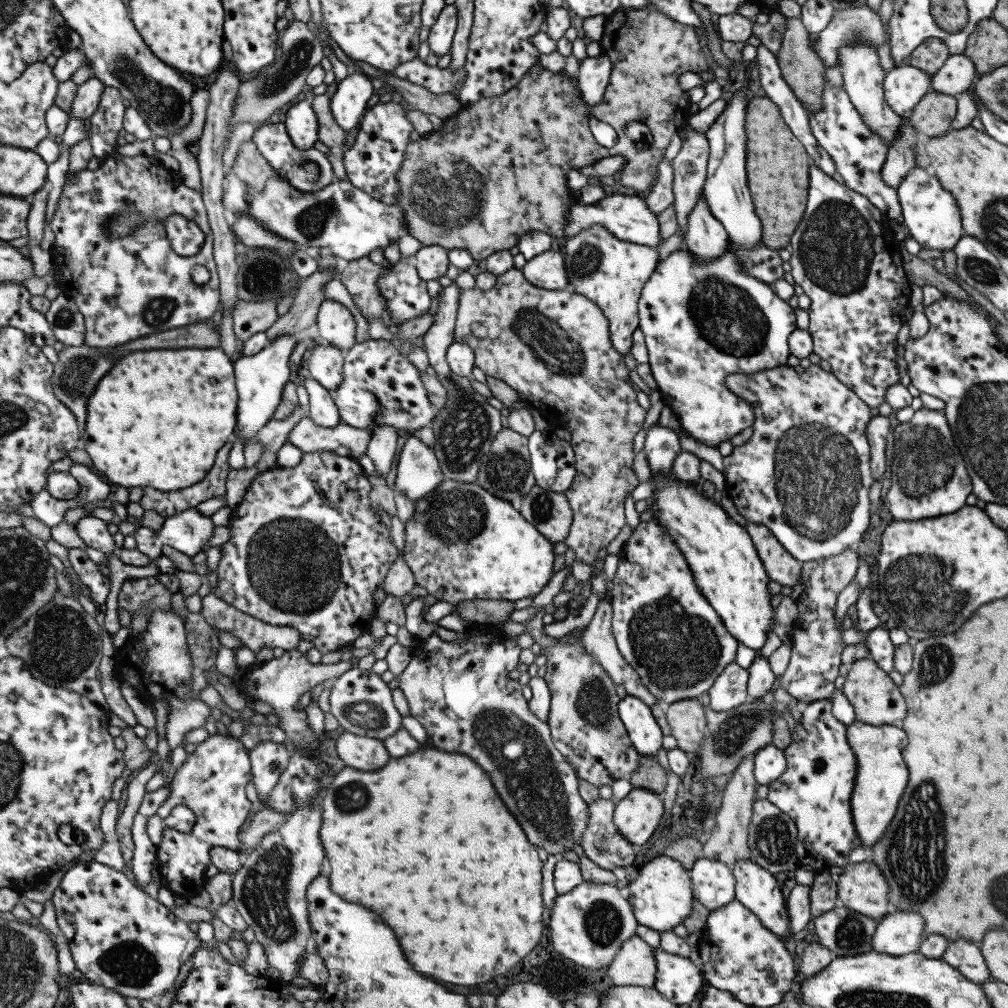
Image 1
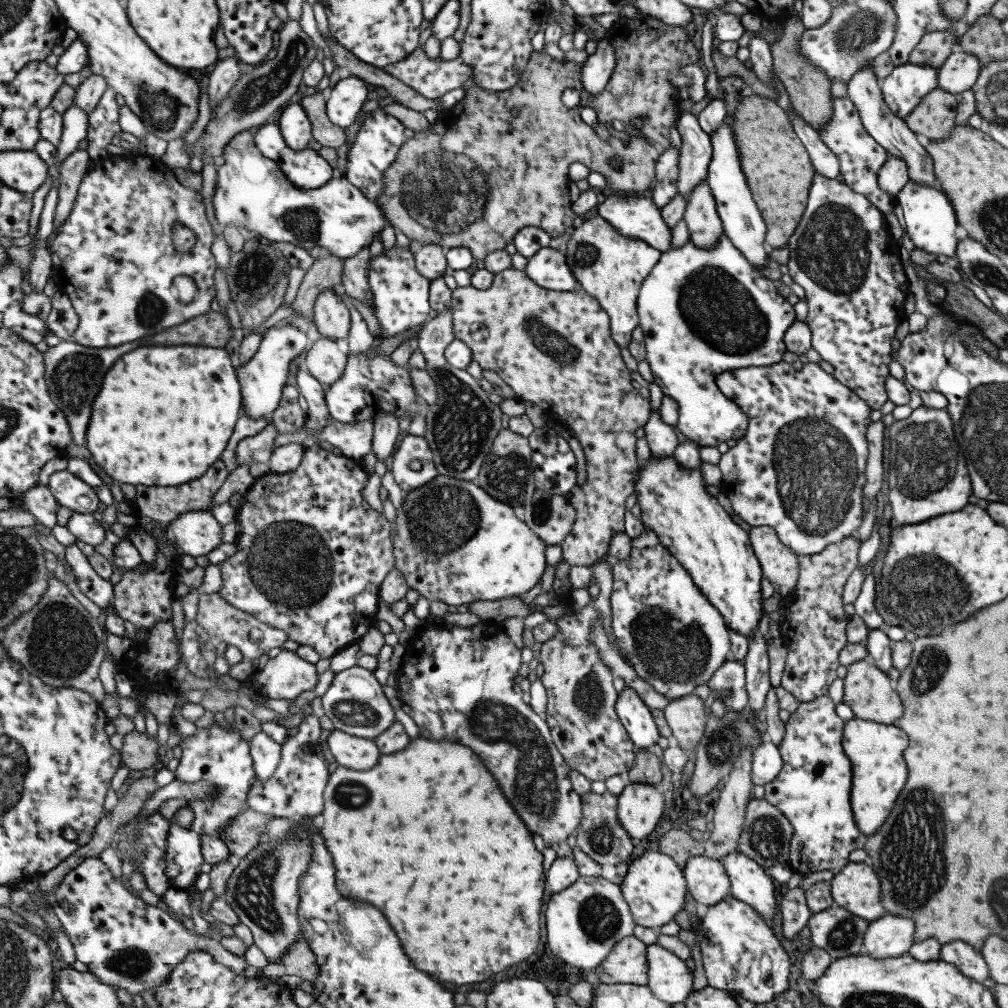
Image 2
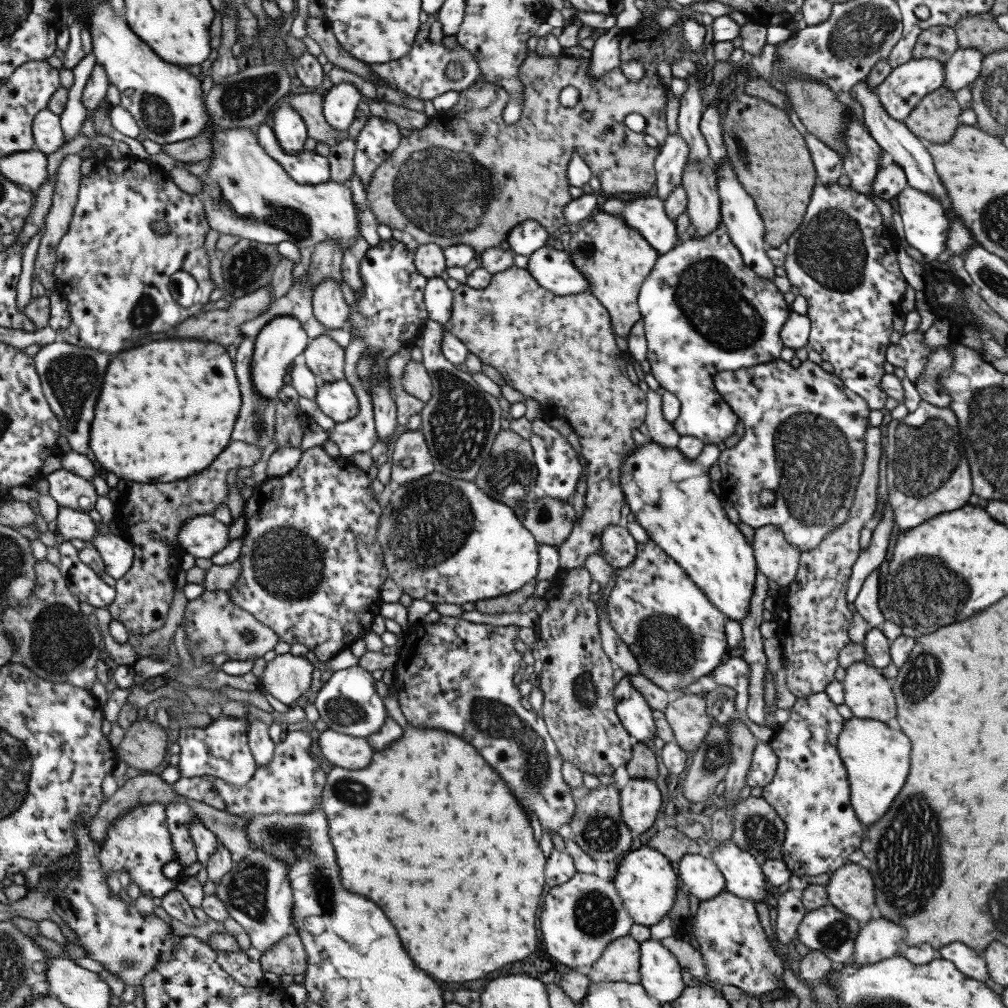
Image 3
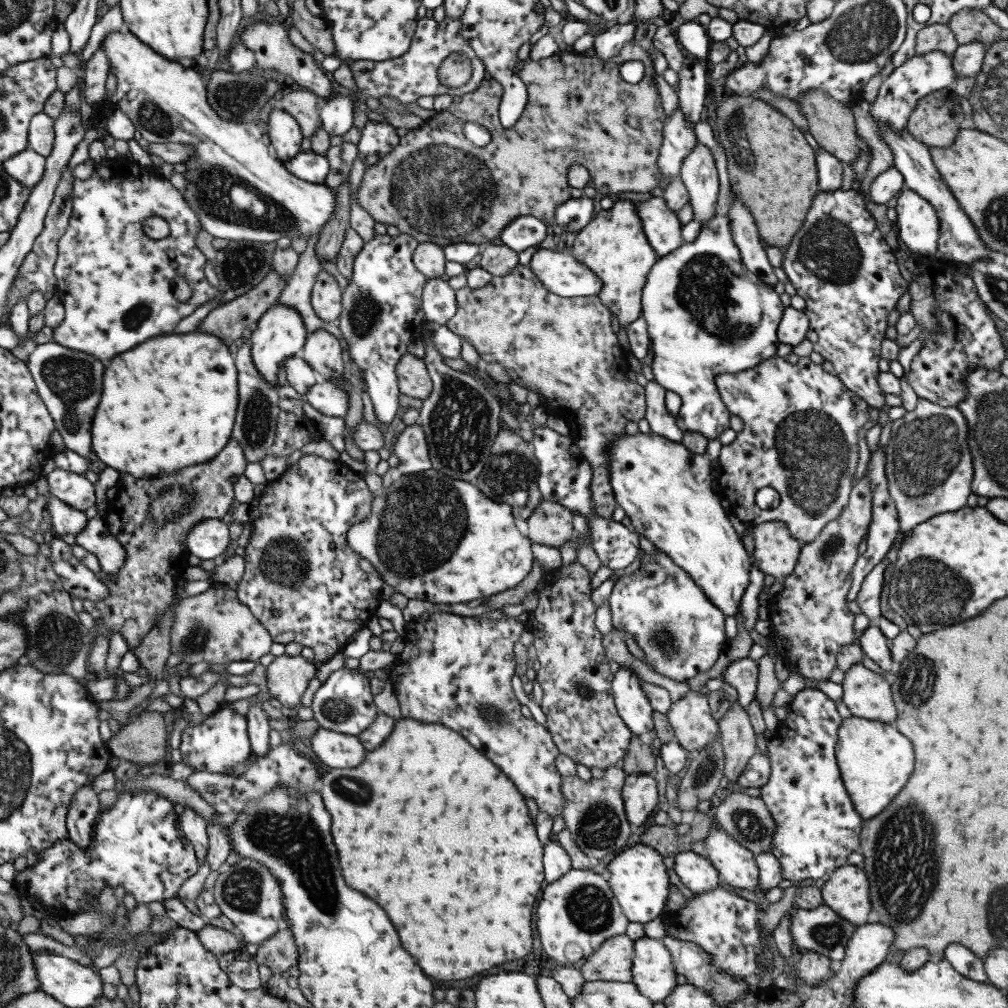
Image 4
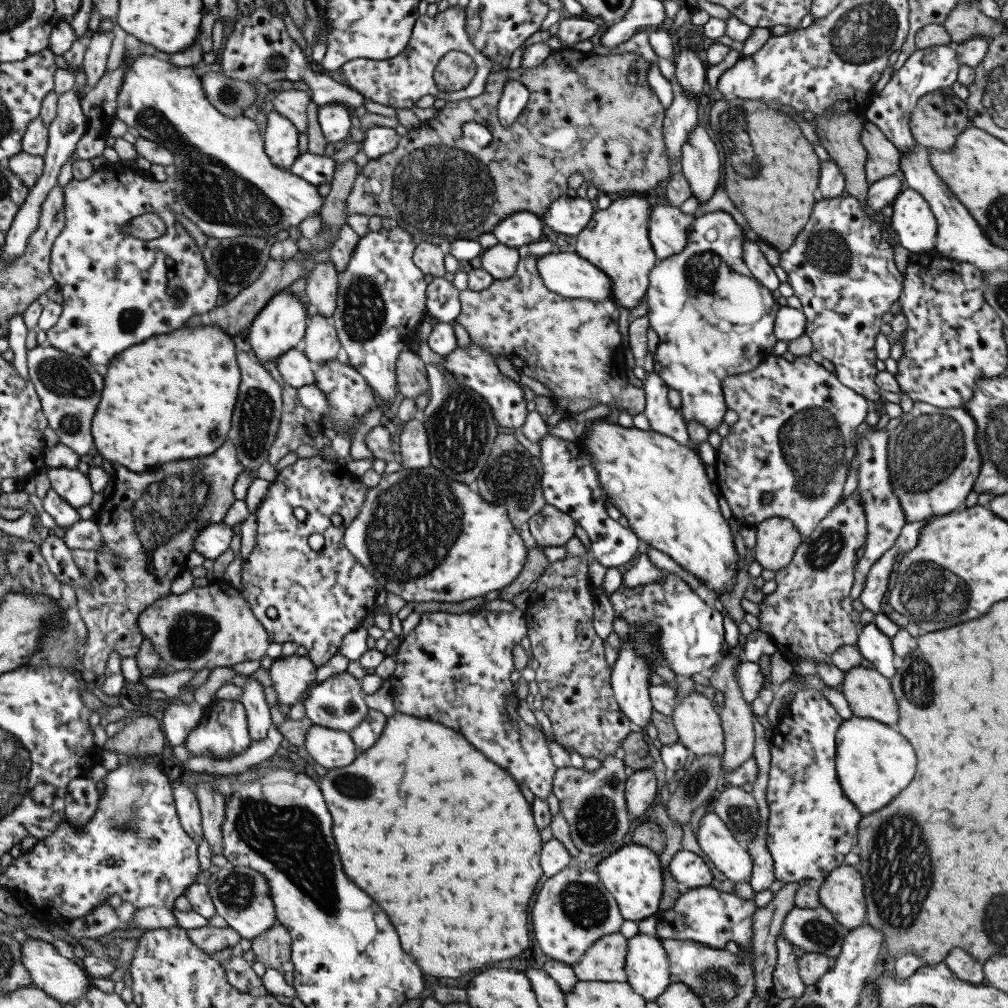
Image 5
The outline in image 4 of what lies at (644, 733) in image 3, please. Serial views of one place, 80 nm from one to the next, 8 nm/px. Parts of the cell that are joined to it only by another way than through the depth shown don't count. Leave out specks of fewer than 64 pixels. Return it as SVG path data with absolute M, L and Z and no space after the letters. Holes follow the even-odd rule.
M619 667L611 679L611 697L617 714L633 735L646 739L647 733L653 729L652 708L639 688L639 678L626 667Z

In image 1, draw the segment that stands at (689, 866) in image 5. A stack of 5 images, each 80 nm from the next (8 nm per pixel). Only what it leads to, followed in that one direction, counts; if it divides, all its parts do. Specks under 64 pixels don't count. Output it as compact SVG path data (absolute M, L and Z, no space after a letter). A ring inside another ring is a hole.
M699 857L688 875L693 898L710 911L734 899L735 879L726 864Z

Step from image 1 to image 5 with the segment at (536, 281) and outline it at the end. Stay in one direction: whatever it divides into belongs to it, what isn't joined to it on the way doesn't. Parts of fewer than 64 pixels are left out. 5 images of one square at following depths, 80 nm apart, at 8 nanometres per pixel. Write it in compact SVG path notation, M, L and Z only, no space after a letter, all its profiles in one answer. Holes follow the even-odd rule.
M550 252L537 256L537 258L538 276L541 277L547 290L565 299L583 298L599 303L603 300L610 300L610 296L612 296L611 280L604 272L601 272L594 264L587 262L583 257L577 256L575 253Z

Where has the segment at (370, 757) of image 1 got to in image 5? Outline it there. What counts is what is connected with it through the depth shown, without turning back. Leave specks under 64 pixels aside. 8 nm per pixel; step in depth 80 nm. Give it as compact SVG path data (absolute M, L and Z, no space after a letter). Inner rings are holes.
M311 725L304 739L304 750L325 769L334 769L351 764L356 750L348 732Z

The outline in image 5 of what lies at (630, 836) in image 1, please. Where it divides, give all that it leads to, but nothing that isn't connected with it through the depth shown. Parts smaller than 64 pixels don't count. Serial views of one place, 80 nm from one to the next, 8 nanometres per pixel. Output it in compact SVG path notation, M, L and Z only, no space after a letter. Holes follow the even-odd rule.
M652 769L633 771L624 782L624 799L626 809L631 812L633 819L641 816L649 804L653 804L657 786Z

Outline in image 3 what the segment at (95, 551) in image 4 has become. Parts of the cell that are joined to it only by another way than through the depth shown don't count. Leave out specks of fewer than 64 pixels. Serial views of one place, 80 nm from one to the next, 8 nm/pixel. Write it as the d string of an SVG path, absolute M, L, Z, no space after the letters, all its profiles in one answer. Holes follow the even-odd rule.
M99 523L97 525L94 538L85 545L93 545L95 550L99 553L105 573L111 576L114 580L119 580L125 572L131 568L133 562L133 550L127 539L123 539L120 535L113 535L112 533L102 533L99 530Z

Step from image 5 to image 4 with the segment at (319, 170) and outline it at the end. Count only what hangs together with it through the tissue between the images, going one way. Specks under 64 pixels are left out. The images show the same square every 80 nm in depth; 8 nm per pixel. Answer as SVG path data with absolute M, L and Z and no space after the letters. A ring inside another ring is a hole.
M311 150L300 151L289 161L281 164L293 175L301 180L313 184L323 184L327 176L327 160L325 155L317 155Z

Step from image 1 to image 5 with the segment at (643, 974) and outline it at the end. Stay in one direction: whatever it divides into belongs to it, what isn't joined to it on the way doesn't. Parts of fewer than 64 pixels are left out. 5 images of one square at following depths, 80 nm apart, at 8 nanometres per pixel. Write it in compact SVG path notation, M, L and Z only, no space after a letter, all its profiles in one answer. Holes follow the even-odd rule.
M618 932L600 936L570 967L577 981L625 981L623 970L626 955L626 938Z

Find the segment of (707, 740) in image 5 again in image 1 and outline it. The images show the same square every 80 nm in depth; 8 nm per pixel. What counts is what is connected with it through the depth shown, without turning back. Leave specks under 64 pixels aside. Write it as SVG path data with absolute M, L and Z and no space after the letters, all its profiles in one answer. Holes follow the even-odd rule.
M677 700L664 705L663 711L676 747L683 752L695 752L706 732L704 709L699 700Z

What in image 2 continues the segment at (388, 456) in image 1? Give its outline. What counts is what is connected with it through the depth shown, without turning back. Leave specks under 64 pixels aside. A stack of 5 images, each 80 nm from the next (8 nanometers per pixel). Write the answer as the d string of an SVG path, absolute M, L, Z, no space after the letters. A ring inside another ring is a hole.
M379 411L373 420L372 452L377 461L385 463L387 456L391 456L393 446L397 442L397 419L385 411ZM384 460L384 461L382 461Z

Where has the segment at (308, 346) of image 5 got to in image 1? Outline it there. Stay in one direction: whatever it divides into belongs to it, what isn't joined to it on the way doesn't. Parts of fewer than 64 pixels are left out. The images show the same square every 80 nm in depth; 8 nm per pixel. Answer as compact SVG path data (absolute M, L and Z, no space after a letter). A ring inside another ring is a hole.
M320 341L307 360L307 372L309 377L333 393L342 379L342 362L341 352L336 346L325 345L325 342L321 345Z

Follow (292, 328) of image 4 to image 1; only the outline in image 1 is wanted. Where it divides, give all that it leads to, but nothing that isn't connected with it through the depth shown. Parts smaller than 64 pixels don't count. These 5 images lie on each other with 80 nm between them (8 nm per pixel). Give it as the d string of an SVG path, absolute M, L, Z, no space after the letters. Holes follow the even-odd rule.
M279 335L271 339L254 356L240 358L232 363L234 385L237 393L236 430L235 437L240 443L257 434L257 431L272 418L276 406L279 404L284 384L290 373L288 367L289 355L299 337L293 335Z

